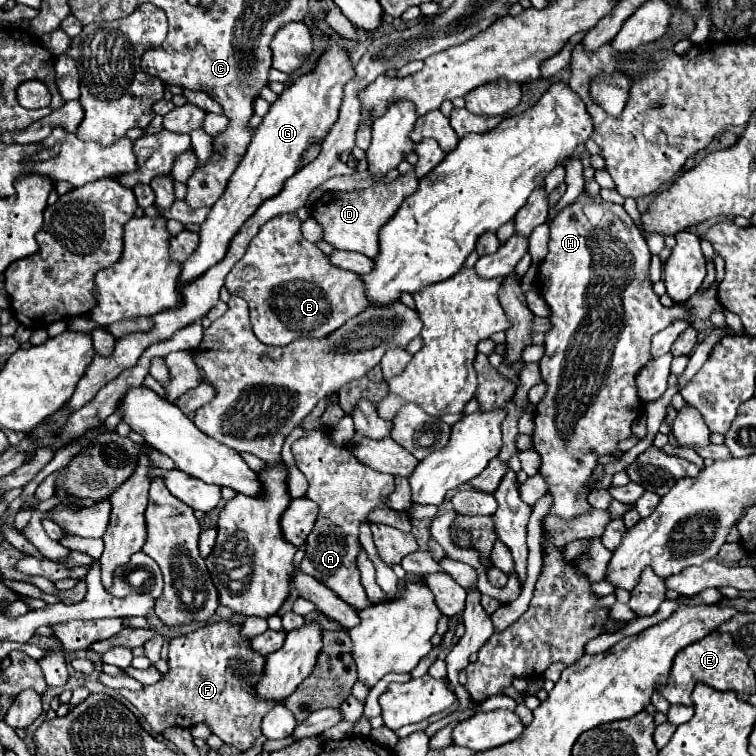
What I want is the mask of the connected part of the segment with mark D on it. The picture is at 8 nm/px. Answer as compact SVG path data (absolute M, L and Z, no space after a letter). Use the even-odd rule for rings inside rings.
M414 172L400 174L390 184L374 184L366 190L352 192L326 192L318 202L312 204L312 218L322 226L322 240L336 250L350 250L374 258L378 254L378 230L396 214L406 196L418 188Z

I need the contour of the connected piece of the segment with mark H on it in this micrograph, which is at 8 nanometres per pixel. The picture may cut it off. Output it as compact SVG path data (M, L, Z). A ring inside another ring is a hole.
M582 192L572 204L568 204L566 208L562 208L554 220L550 222L550 242L548 242L548 256L544 258L544 262L540 264L540 294L546 298L552 314L550 314L550 332L546 334L546 354L544 358L540 360L540 370L542 370L542 378L548 386L548 392L546 396L542 398L542 402L536 406L536 412L534 412L534 434L532 434L532 440L534 440L534 450L540 454L542 458L542 466L540 466L540 474L548 480L550 484L550 494L554 496L554 504L550 508L550 514L556 514L556 516L564 516L566 520L572 518L572 516L578 516L578 514L586 514L590 512L590 504L586 502L586 496L588 496L588 478L592 474L592 470L598 466L598 458L600 456L608 456L612 450L618 448L618 442L620 440L626 440L628 436L632 436L630 432L630 424L632 420L638 418L638 414L642 414L642 408L640 408L640 398L638 398L638 392L636 392L636 372L650 360L650 340L656 332L664 330L668 324L672 324L674 320L678 318L684 318L686 312L682 306L670 306L670 308L664 308L660 304L660 298L654 294L652 290L652 284L648 280L648 266L650 266L650 252L648 252L648 244L646 244L646 238L644 234L638 230L638 226L632 222L632 218L628 216L628 212L624 210L624 206L620 204L612 204L612 202L606 202L602 200L600 196L590 196L586 192Z

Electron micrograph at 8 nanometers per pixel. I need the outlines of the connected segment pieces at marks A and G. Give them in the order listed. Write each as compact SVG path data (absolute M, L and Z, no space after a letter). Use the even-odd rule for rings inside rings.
M326 430L304 432L304 436L292 444L292 454L296 458L298 470L308 480L306 498L314 500L320 508L314 530L308 536L306 556L300 564L302 572L332 588L356 610L372 606L372 602L366 598L364 586L360 584L360 572L356 568L356 556L360 550L358 526L366 520L366 514L374 506L384 504L384 498L394 490L394 476L372 472L352 456L348 446L330 446Z
M330 46L328 52L320 58L316 70L294 80L280 94L280 98L270 106L262 124L254 130L252 142L242 162L238 164L236 172L232 174L224 194L218 198L218 202L212 206L210 214L206 216L204 224L200 226L200 244L196 252L182 264L182 272L176 284L178 290L176 306L182 304L180 288L200 278L202 272L206 272L210 266L218 264L226 256L230 240L236 236L242 224L258 210L258 206L264 200L276 196L282 190L284 182L304 166L302 162L304 152L312 144L322 142L326 138L332 124L338 120L338 108L342 104L344 84L352 76L354 76L354 68L350 64L348 54L338 46Z

